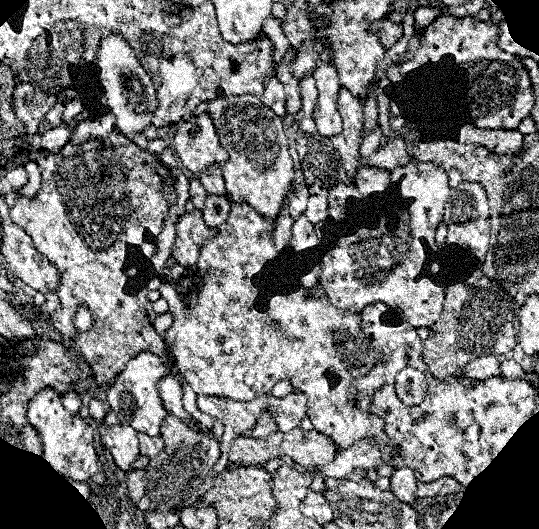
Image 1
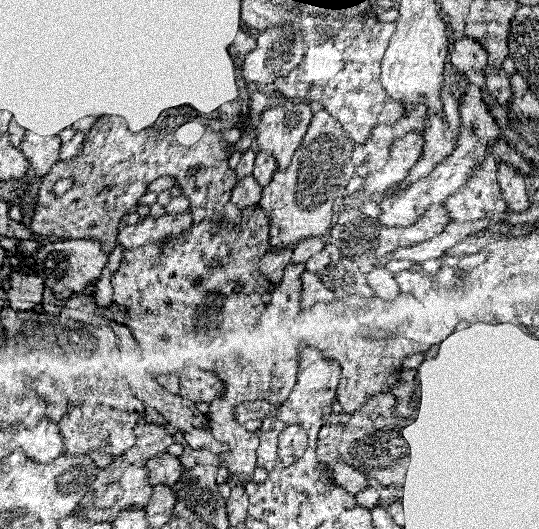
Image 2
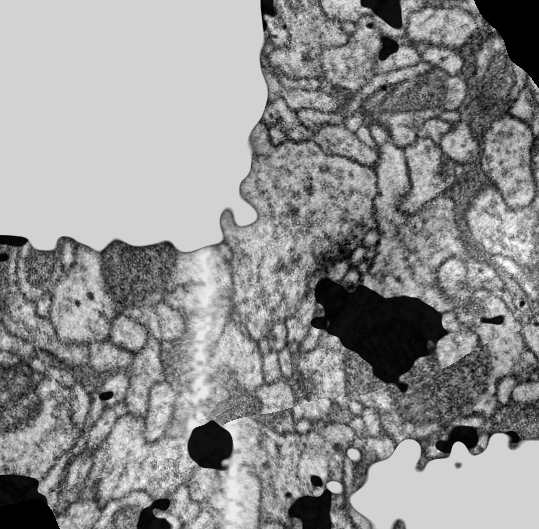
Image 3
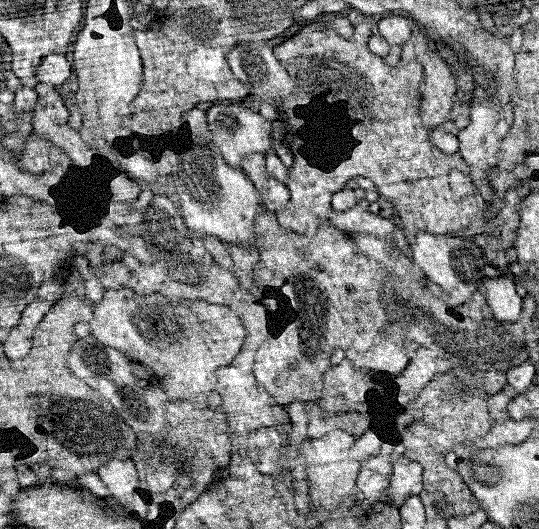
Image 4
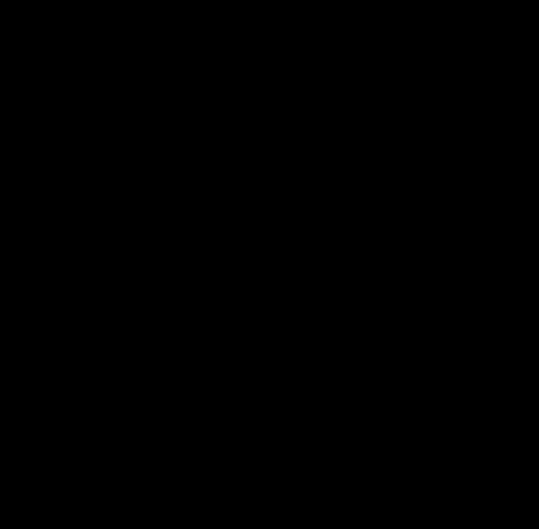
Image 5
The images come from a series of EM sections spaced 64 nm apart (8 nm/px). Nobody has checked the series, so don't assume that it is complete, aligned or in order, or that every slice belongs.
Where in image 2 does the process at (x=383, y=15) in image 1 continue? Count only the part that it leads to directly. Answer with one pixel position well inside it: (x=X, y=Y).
(x=483, y=199)

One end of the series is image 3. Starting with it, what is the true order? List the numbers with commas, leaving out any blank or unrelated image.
3, 1, 2, 4

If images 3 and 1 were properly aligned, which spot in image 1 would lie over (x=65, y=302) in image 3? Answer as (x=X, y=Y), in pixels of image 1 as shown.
(x=436, y=187)

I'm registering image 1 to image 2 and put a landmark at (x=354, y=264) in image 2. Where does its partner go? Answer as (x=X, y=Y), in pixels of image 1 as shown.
(x=338, y=188)

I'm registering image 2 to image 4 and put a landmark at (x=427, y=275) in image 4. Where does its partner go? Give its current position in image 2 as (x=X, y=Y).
(x=94, y=277)

